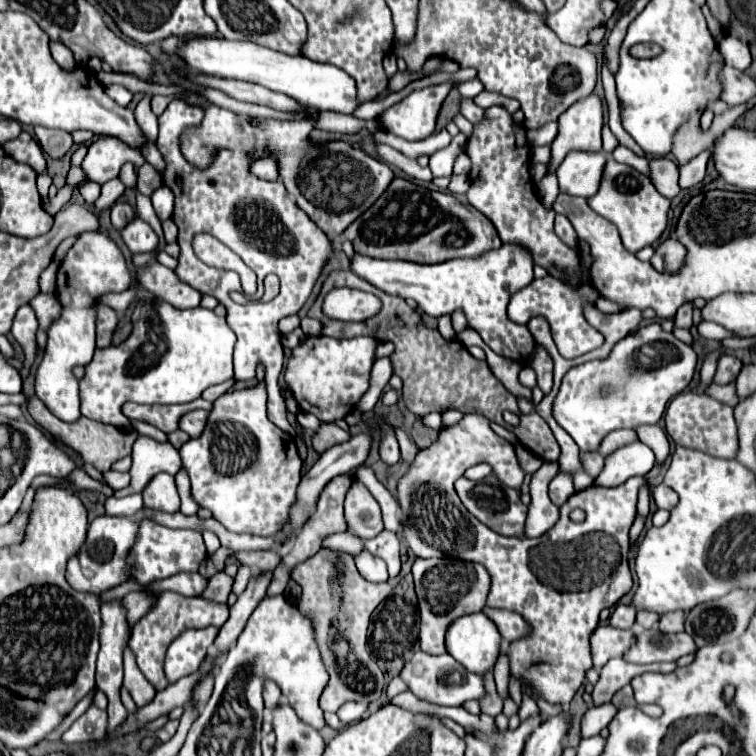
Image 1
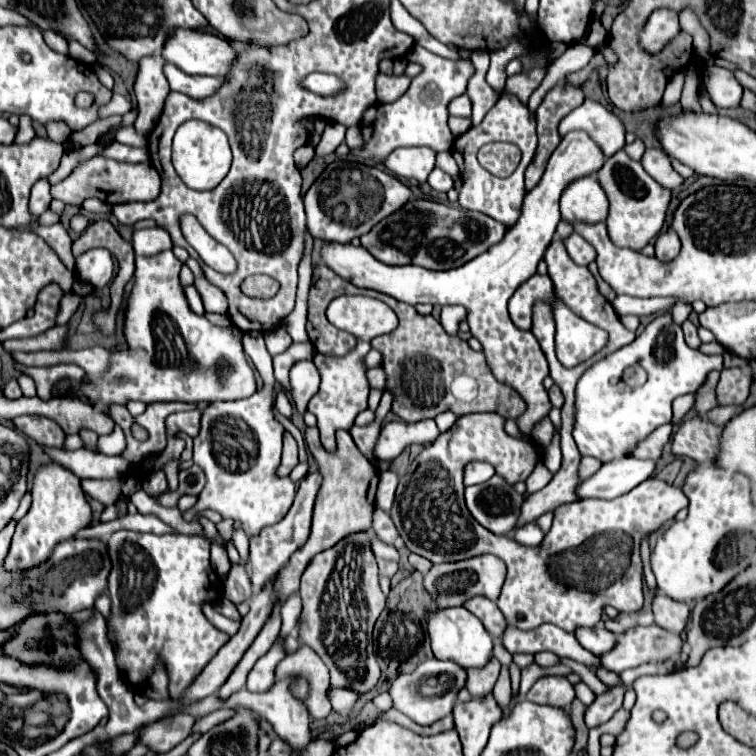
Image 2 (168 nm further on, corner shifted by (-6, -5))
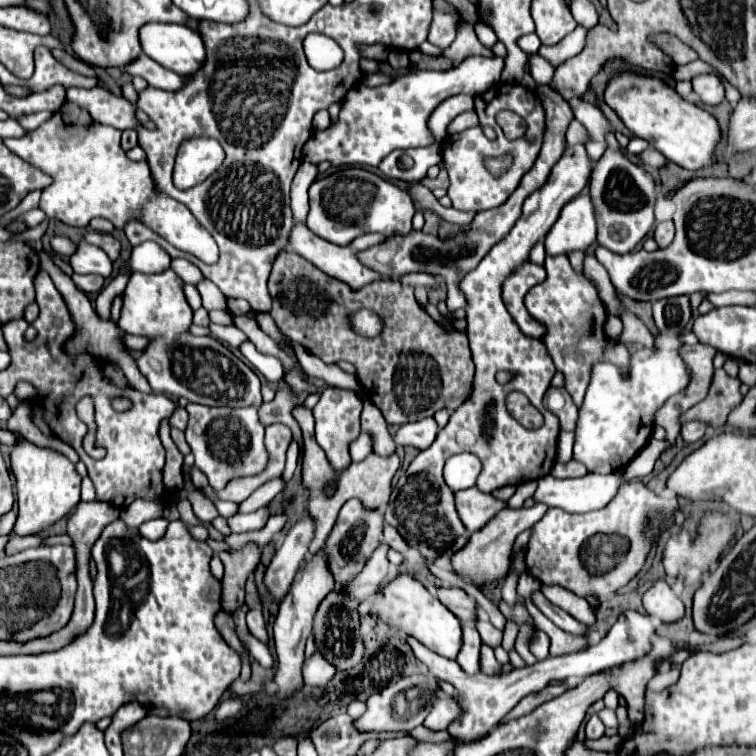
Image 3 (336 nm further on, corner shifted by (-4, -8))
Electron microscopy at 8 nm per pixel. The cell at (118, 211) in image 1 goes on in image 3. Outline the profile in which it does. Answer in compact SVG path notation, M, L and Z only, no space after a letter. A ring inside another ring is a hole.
M143 241L141 245L135 245L131 251L129 267L131 271L141 271L141 273L157 273L165 267L169 267L171 257L161 249L159 243L155 241Z

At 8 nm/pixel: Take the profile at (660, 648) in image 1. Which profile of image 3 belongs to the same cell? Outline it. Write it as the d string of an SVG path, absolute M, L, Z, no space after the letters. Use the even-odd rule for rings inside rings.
M625 611L617 619L617 623L611 627L611 631L605 635L605 639L601 639L597 645L587 645L581 651L575 651L569 655L549 657L549 659L537 661L535 665L525 667L525 669L507 671L505 675L485 675L485 673L467 675L457 665L457 661L445 659L445 657L429 651L423 643L419 643L411 635L403 635L403 637L405 637L407 645L413 649L415 657L419 661L423 661L429 667L429 671L433 671L433 675L437 679L447 681L457 689L457 703L461 705L461 715L447 727L447 731L449 731L449 735L453 735L465 743L471 743L471 741L483 739L525 695L541 691L551 681L565 681L565 679L572 678L572 688L575 688L589 675L597 675L597 673L607 671L607 669L617 669L623 663L629 663L629 661L635 661L635 659L649 655L653 649L653 645L651 645L653 635L655 635L655 627L653 627L649 615L641 615L637 611Z

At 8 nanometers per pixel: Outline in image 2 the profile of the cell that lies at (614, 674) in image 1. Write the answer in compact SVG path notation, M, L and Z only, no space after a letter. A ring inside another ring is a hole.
M617 686L617 688L611 688L607 694L597 696L597 700L585 712L587 728L597 728L605 724L621 708L623 694L625 694L625 686Z

